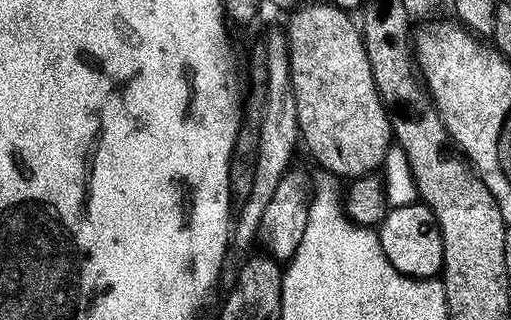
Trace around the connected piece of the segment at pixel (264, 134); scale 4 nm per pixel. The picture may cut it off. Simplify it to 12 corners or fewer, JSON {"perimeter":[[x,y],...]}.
{"perimeter":[[272,30],[251,193],[230,227],[247,252],[300,141],[288,39]]}

